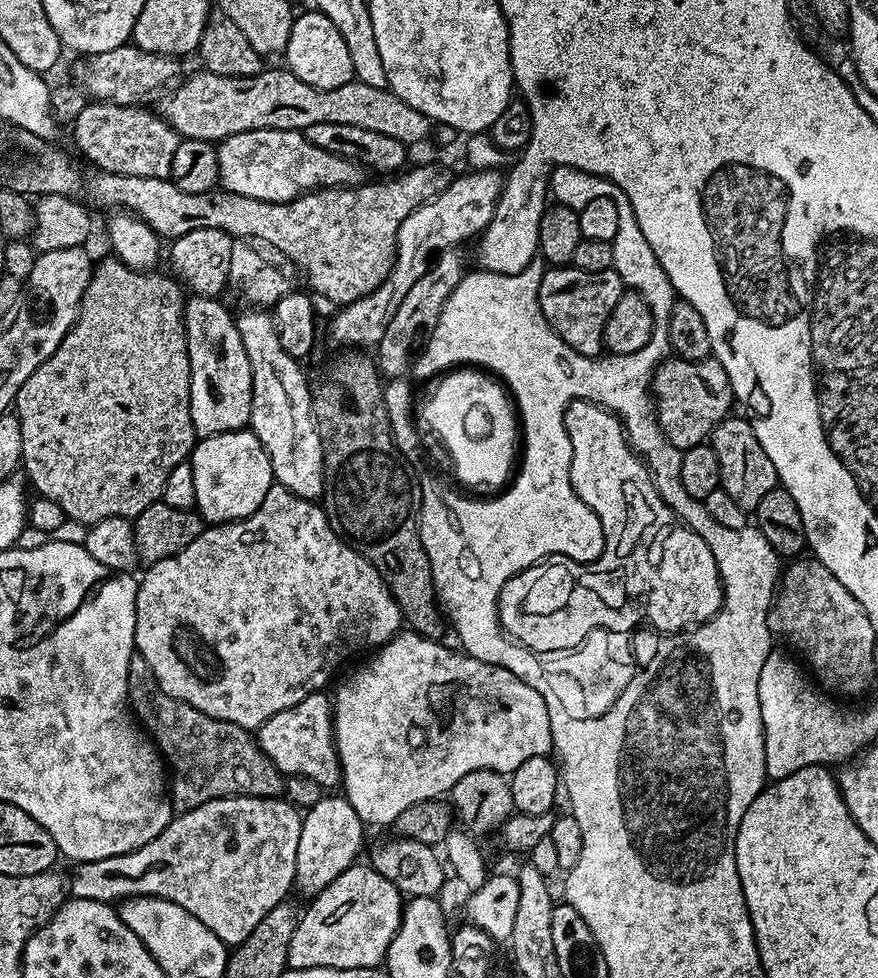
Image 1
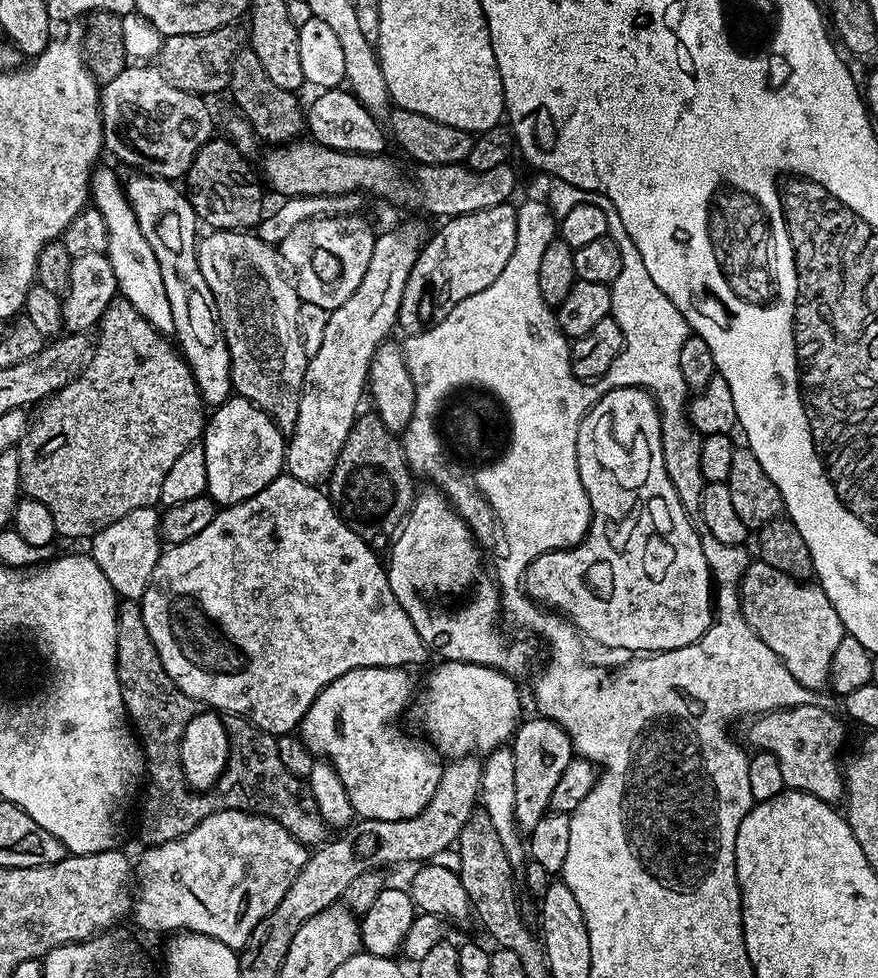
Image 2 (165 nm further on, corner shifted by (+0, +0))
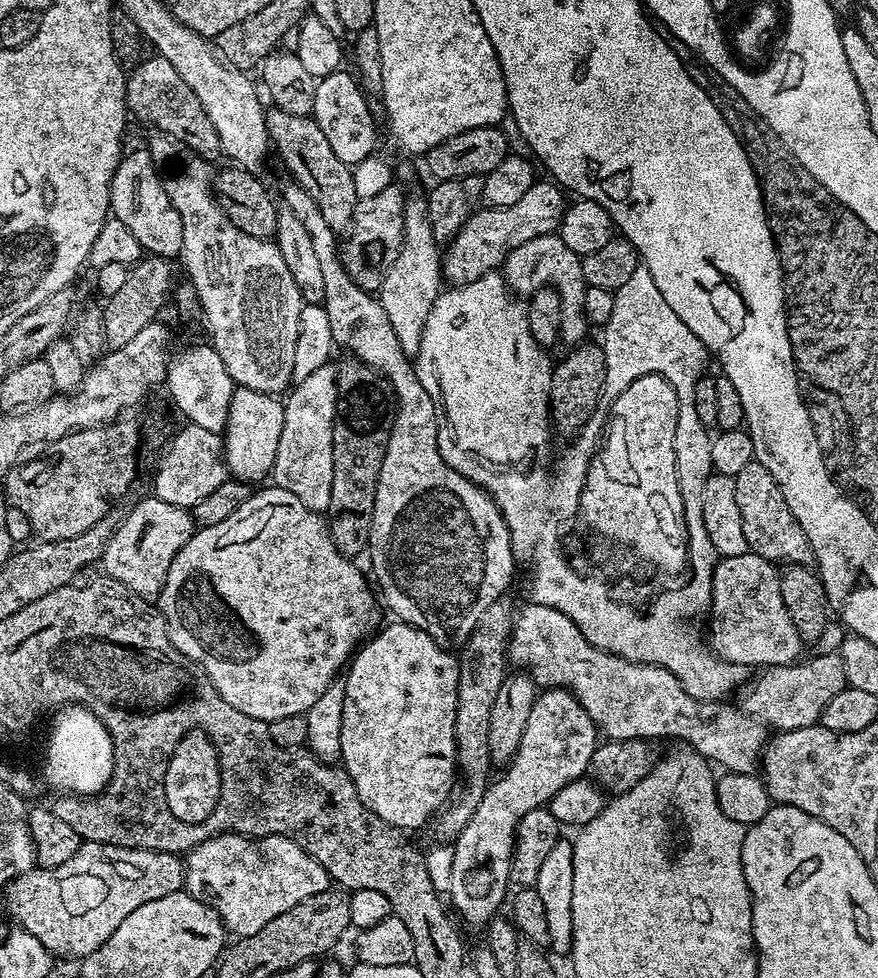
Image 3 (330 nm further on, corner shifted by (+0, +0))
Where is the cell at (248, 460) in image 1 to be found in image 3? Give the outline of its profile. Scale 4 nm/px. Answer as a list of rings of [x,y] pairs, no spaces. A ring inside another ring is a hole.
[[[242,387],[233,391],[222,439],[224,463],[235,479],[257,482],[271,473],[272,463],[278,454],[278,438],[282,438],[283,421],[284,405],[275,395]]]

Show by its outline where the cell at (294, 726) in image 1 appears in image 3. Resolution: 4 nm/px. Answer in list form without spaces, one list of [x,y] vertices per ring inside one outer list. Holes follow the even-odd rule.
[[[403,622],[391,623],[376,637],[373,635],[347,665],[343,677],[346,698],[342,706],[340,760],[364,805],[374,810],[374,814],[378,814],[378,818],[382,818],[390,826],[409,830],[408,828],[422,827],[428,819],[429,823],[439,813],[453,795],[458,780],[454,742],[454,710],[458,706],[458,660],[453,653],[452,656],[448,653],[451,651],[447,647],[430,638],[430,634]]]

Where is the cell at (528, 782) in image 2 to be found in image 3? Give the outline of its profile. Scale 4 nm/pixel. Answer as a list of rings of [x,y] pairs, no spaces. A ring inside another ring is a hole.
[[[550,688],[537,695],[518,750],[501,771],[505,772],[485,788],[482,802],[478,802],[474,814],[470,814],[470,822],[466,822],[451,845],[447,899],[458,920],[460,915],[461,925],[487,929],[499,913],[496,911],[500,903],[503,900],[505,903],[510,892],[508,874],[518,822],[530,810],[545,807],[567,783],[583,777],[597,747],[598,733],[594,722],[590,722],[590,714],[582,710],[571,692],[565,688]]]

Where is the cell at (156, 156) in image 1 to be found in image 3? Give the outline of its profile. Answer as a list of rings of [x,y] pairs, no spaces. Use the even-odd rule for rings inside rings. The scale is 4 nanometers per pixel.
[[[152,54],[131,69],[126,80],[126,104],[131,115],[133,112],[138,119],[153,124],[157,133],[175,140],[187,151],[205,158],[221,155],[218,134],[206,110],[202,110],[202,102],[198,102],[194,90],[182,82],[181,76],[175,72],[174,66],[170,66],[170,62],[166,62],[166,58]]]

